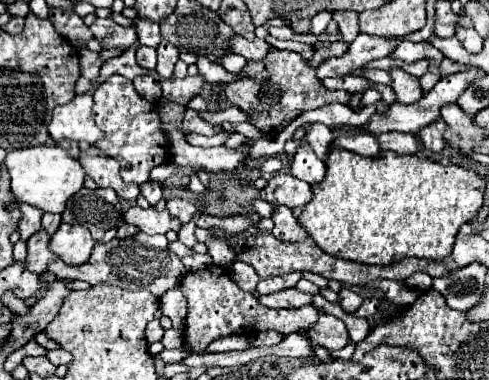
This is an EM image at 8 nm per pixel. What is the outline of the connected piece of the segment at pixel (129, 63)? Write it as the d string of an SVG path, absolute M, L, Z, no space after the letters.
M137 41L130 50L126 50L122 56L118 58L112 58L108 60L102 70L100 70L100 76L96 78L96 82L104 82L106 78L110 78L112 74L120 74L120 76L126 76L126 78L134 78L134 76L140 76L140 74L146 74L144 68L138 66L136 62L136 50L140 46L139 41Z

